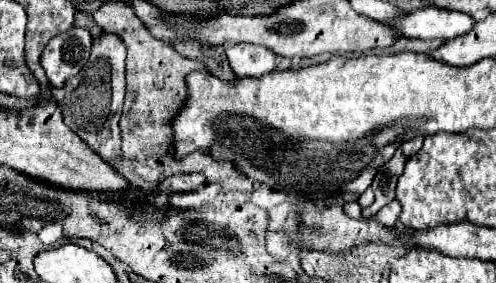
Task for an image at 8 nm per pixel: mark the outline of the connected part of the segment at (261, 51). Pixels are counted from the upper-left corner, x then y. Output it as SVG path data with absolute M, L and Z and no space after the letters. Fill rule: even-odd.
M235 44L225 48L231 68L239 78L257 78L269 74L277 66L277 54L257 44Z

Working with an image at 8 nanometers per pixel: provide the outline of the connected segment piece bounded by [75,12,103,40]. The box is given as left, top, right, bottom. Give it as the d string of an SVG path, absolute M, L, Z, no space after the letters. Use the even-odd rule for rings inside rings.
M77 12L75 14L75 26L81 26L81 28L87 28L91 34L93 34L93 38L97 40L97 36L101 36L101 26L93 20L93 16L91 14L85 14L85 12Z

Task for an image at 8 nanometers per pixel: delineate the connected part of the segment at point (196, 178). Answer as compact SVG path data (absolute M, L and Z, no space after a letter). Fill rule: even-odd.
M177 174L169 176L159 184L159 190L171 190L171 192L193 192L197 188L205 186L203 174Z

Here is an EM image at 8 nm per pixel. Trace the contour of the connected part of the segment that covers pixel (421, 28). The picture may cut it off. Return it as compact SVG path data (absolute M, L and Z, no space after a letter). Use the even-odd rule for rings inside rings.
M425 8L417 12L409 12L409 16L399 20L389 20L403 38L443 38L451 40L455 36L463 36L473 30L477 24L465 12L457 10L439 10L439 8Z

